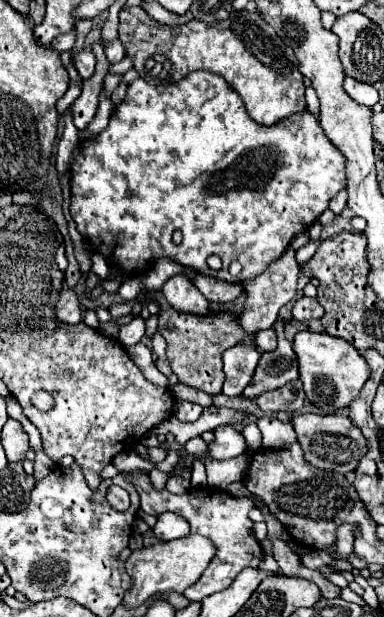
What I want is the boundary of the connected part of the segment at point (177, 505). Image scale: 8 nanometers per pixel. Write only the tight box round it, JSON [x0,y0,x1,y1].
[134,473,264,601]

